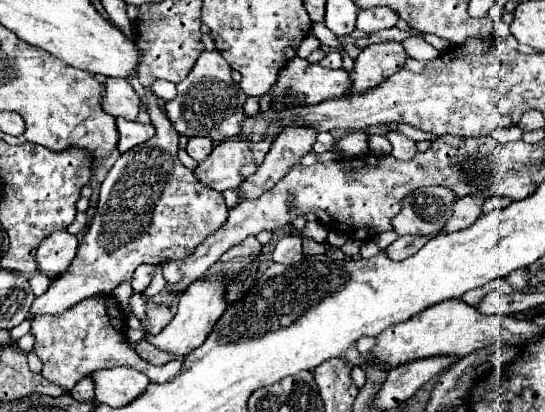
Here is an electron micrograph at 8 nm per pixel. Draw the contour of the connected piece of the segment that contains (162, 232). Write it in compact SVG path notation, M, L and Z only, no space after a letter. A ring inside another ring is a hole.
M138 73L126 77L126 81L144 101L156 135L136 145L126 157L118 157L100 187L98 209L78 245L76 259L64 275L52 279L50 289L42 297L34 299L30 315L62 313L92 295L108 295L142 263L160 265L164 261L184 259L208 233L222 227L228 217L224 195L202 185L194 173L178 161L178 133L158 107L156 95L150 95L150 87L140 83Z

